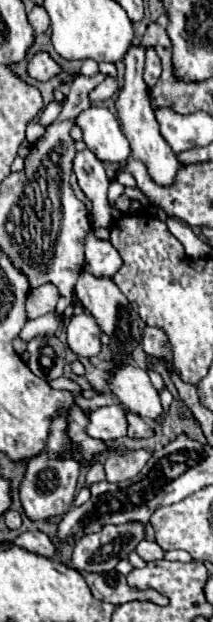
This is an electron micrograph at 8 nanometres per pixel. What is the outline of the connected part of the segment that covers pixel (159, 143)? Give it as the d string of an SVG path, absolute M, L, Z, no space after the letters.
M142 44L132 46L130 52L126 52L124 62L126 62L126 76L124 76L124 86L120 88L118 100L116 100L116 112L122 124L122 130L130 142L132 148L132 158L142 160L148 166L148 174L152 176L154 182L158 184L172 184L176 170L180 168L180 162L176 158L176 154L170 150L170 146L166 144L166 140L160 134L158 128L158 120L154 116L154 110L150 108L150 98L148 98L148 86L142 80L142 72L144 72L144 54L146 50L142 48Z

